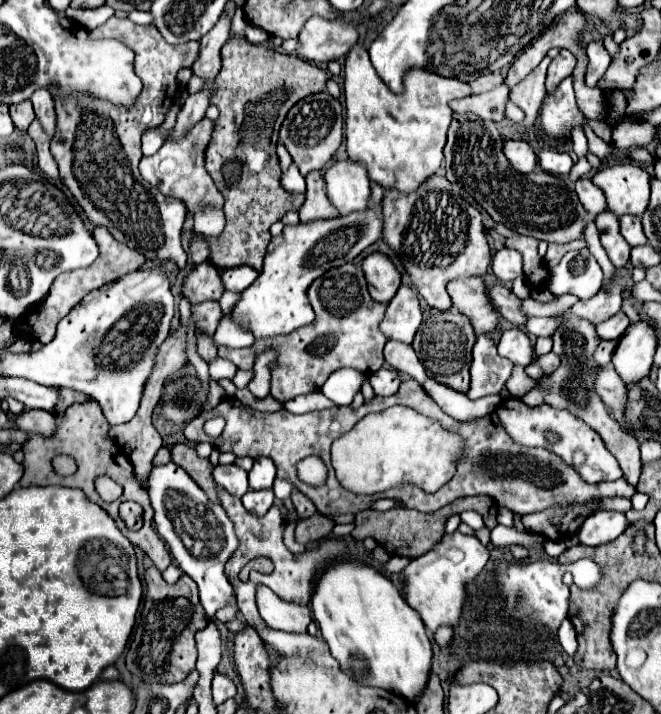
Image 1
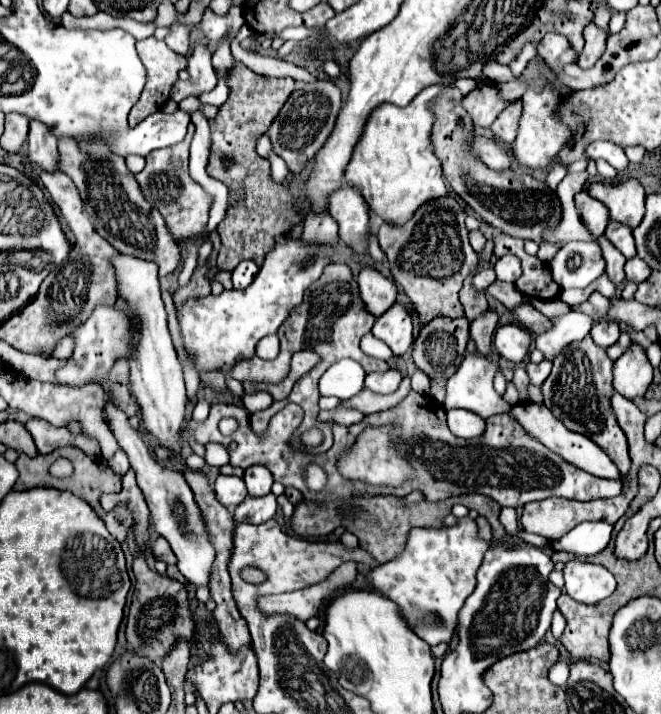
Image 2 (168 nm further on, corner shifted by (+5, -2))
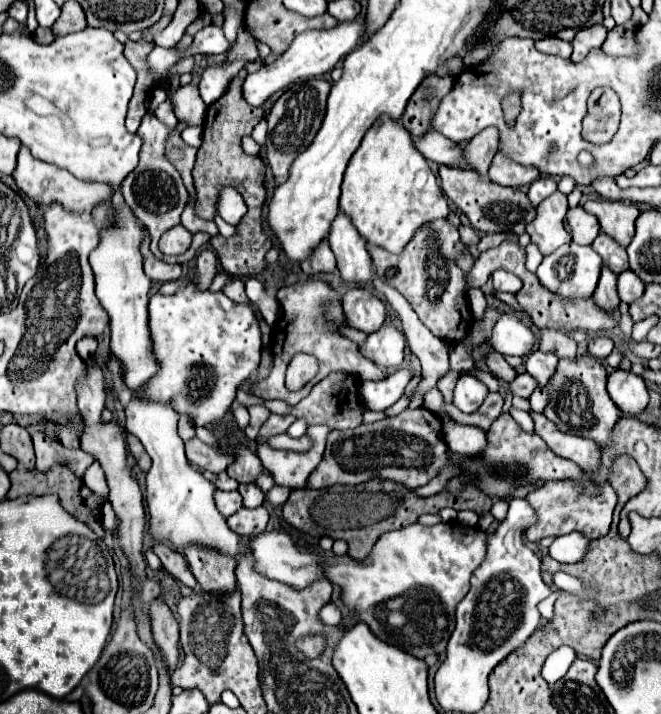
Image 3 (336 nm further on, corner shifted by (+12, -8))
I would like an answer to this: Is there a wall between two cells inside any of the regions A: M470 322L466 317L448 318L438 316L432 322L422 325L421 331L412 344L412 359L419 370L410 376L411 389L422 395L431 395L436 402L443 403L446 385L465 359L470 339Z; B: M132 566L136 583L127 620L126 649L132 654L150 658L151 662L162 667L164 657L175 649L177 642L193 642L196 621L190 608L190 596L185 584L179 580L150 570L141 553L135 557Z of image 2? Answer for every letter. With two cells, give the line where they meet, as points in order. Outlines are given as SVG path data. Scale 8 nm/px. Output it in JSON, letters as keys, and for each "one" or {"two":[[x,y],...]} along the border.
{"A":{"two":[[419,370],[429,380],[430,394]]},"B":"one"}

